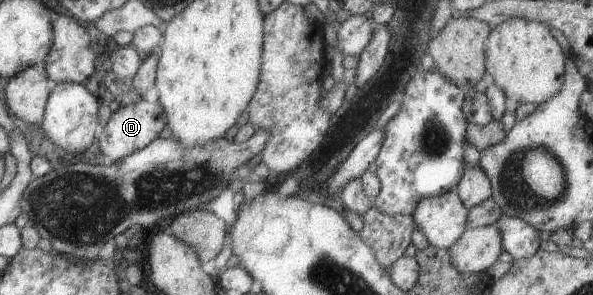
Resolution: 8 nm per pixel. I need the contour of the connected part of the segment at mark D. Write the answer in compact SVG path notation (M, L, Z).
M145 100L119 106L111 113L107 123L97 131L96 142L99 151L113 161L129 155L131 152L144 148L151 140L158 137L165 127L165 113L159 102L149 103Z

